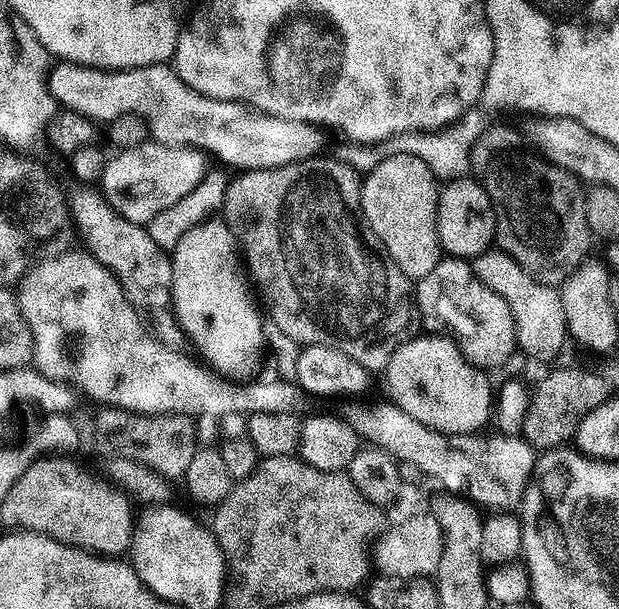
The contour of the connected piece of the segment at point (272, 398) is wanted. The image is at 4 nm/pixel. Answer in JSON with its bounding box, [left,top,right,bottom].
[16,251,295,418]

